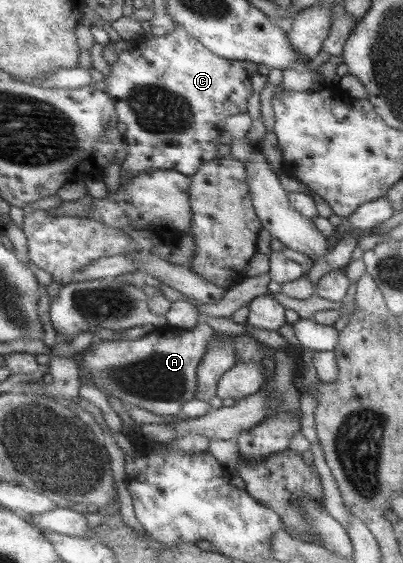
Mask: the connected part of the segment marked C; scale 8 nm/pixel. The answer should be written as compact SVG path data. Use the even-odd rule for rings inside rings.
M173 25L172 33L161 37L146 32L129 50L121 50L109 66L109 74L102 77L106 86L103 92L114 104L119 123L125 124L127 154L121 161L119 185L127 176L149 168L170 169L192 176L201 164L219 157L217 144L225 118L247 112L247 99L252 96L251 73L257 73L256 64L219 57L177 25Z

